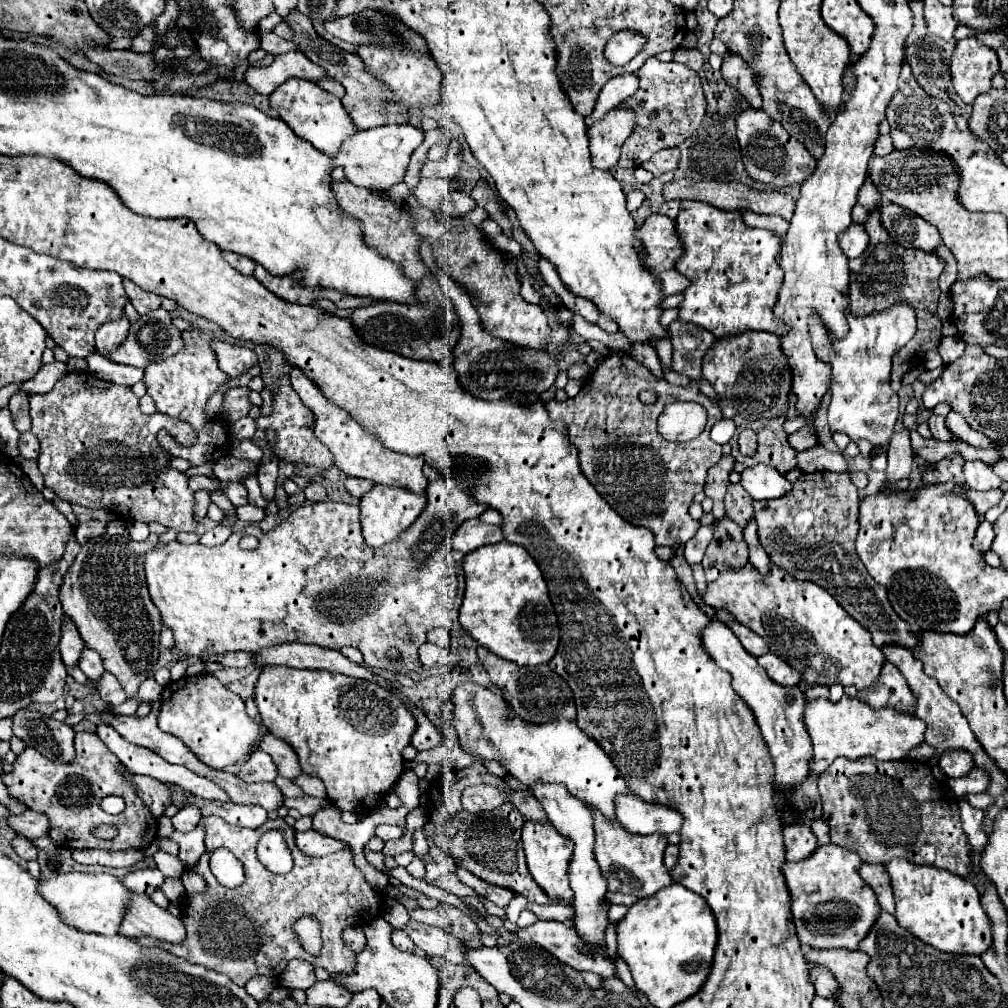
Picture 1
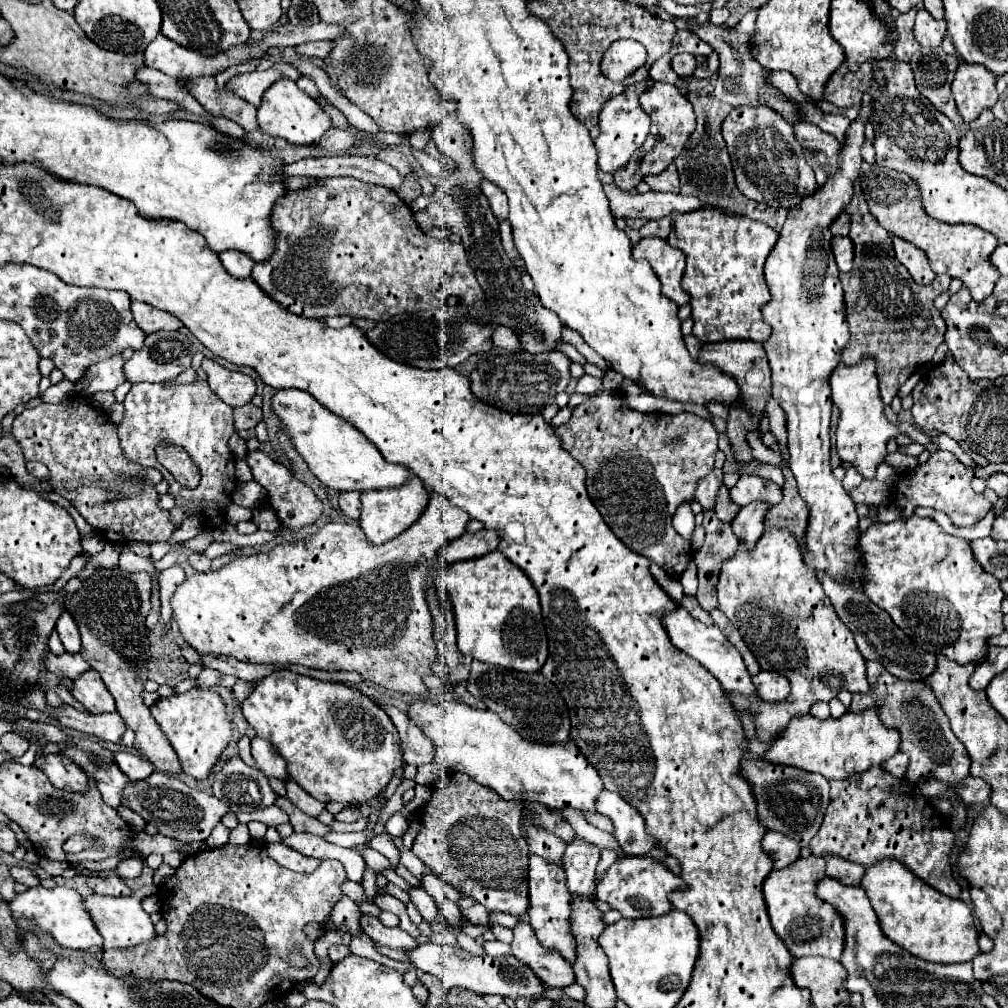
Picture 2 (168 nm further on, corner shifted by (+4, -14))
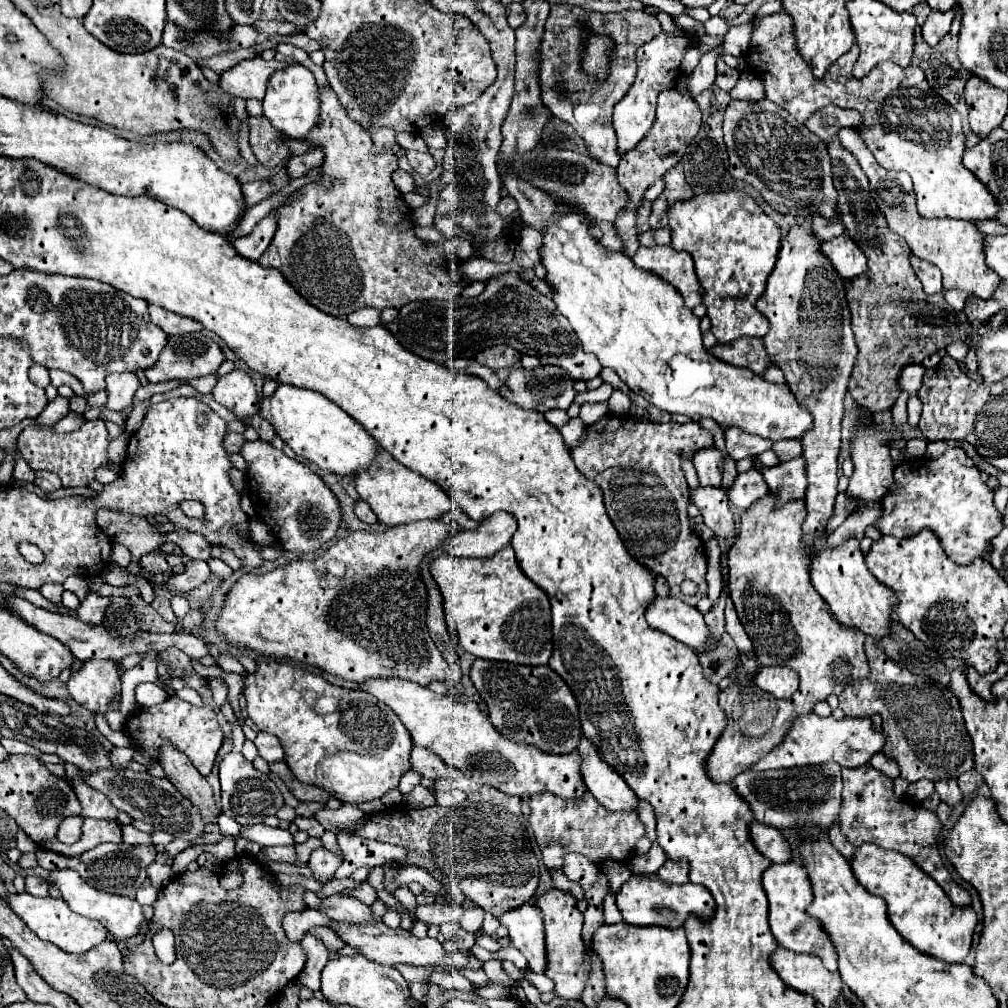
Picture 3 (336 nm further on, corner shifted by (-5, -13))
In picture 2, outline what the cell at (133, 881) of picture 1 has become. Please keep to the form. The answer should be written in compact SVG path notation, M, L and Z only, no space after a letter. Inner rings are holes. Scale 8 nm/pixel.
M100 871L98 877L90 877L88 885L98 893L98 895L112 895L112 897L126 897L132 895L134 891L112 871Z

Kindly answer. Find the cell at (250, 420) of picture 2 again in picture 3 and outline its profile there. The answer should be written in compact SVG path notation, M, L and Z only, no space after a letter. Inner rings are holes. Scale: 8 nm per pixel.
M255 414L255 416L251 418L251 426L257 430L261 442L267 442L267 444L273 442L273 438L275 438L275 430L273 430L273 426L271 426L269 422L265 422L259 414Z

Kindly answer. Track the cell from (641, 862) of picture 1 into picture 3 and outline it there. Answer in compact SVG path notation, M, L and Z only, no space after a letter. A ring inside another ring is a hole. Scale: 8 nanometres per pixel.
M657 874L651 876L631 876L621 892L617 894L617 908L623 914L623 922L631 926L665 926L669 930L683 928L683 922L689 914L707 922L713 918L715 900L709 890L701 884L667 884Z

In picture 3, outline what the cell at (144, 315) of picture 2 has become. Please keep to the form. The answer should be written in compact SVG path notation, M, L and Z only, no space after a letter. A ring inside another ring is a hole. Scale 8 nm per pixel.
M149 306L149 316L153 320L153 324L157 324L163 332L167 332L169 336L173 334L189 334L189 332L199 332L203 330L203 326L191 318L179 316L175 312L163 310L161 306Z

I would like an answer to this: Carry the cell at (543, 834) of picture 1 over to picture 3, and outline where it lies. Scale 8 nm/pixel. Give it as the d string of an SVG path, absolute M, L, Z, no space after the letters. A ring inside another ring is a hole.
M557 888L539 896L537 906L543 912L543 928L545 928L545 952L547 952L545 976L549 976L555 982L555 990L553 990L555 996L565 1000L577 1000L581 998L581 992L591 972L589 954L581 940L583 914L577 910L577 900L571 894Z

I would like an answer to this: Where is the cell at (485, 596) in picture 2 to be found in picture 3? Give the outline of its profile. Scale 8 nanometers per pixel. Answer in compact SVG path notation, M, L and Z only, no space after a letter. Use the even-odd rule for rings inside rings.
M507 544L491 558L457 558L451 554L443 554L431 562L431 574L443 594L447 620L453 622L459 644L465 652L477 658L489 658L499 662L521 662L529 666L547 664L553 652L549 598L537 584L525 578L519 562L515 560L511 544Z

